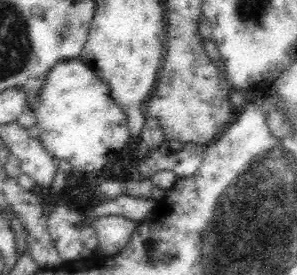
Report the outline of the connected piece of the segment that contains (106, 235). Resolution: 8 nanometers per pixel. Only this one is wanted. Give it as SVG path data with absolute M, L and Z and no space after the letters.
M120 215L98 217L90 223L98 235L98 247L105 256L115 256L127 245L135 228L142 223Z

